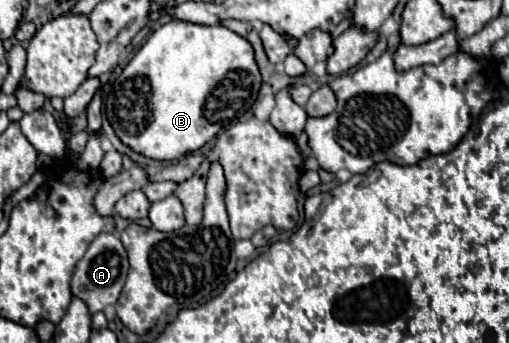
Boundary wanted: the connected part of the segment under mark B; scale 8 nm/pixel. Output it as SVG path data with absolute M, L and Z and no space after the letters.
M171 20L159 26L123 68L105 100L115 134L135 152L155 160L177 160L237 122L261 88L251 44L225 26Z

